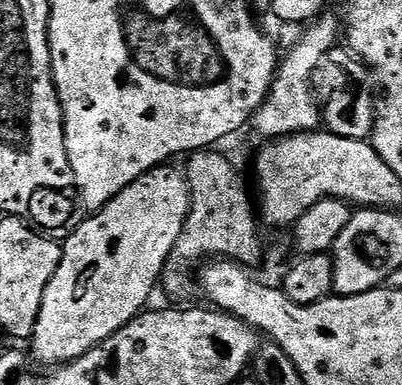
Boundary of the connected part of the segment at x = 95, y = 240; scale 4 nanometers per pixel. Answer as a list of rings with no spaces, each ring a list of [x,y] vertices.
[[[157,167],[151,169],[148,173],[143,173],[138,179],[134,179],[134,183],[130,183],[118,195],[114,195],[114,199],[110,199],[102,208],[95,210],[94,215],[88,215],[88,218],[86,218],[84,222],[81,220],[79,224],[67,234],[67,236],[69,235],[68,238],[63,238],[58,271],[54,271],[54,279],[50,279],[50,283],[46,287],[46,295],[42,295],[42,307],[30,338],[30,344],[32,344],[30,353],[37,362],[45,361],[45,366],[55,367],[58,365],[66,365],[70,361],[77,361],[82,355],[89,353],[95,345],[101,345],[107,337],[117,333],[127,321],[131,321],[133,317],[137,316],[137,314],[147,306],[144,304],[147,303],[148,296],[152,293],[152,288],[158,285],[158,282],[163,278],[164,264],[167,263],[168,256],[170,256],[172,249],[178,243],[178,235],[182,235],[184,224],[188,218],[190,205],[187,176],[185,176],[181,170],[179,173],[176,169],[168,168],[172,167]]]

